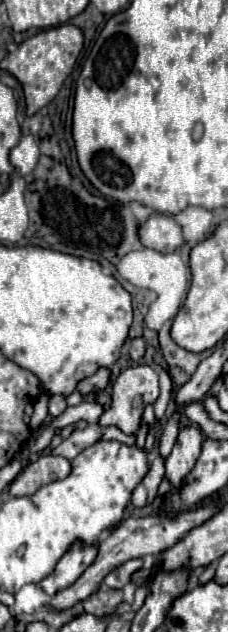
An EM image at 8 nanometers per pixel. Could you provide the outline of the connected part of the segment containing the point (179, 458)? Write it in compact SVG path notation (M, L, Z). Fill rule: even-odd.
M187 426L179 432L179 438L165 460L165 476L175 488L193 470L201 454L201 444L203 444L203 434L199 428Z

